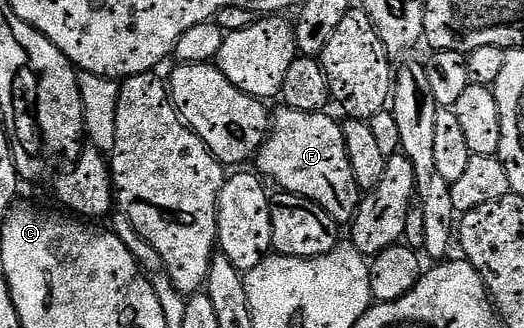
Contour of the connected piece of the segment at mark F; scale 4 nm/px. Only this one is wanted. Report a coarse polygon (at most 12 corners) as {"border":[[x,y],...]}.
{"border":[[285,107],[257,172],[353,222],[360,190],[341,124]]}

